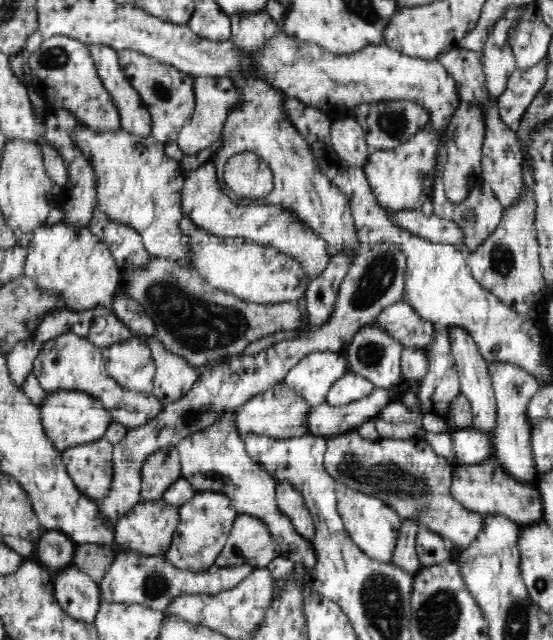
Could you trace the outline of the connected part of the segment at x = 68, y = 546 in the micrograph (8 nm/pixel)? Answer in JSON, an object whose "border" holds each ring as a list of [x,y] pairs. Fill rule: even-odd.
{"border":[[[43,529],[37,547],[37,559],[53,575],[73,564],[75,545],[68,534],[51,529]]]}

